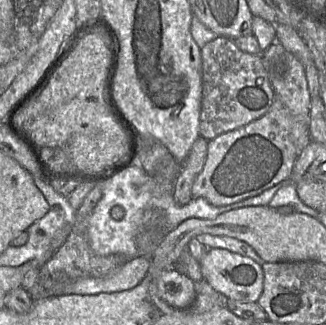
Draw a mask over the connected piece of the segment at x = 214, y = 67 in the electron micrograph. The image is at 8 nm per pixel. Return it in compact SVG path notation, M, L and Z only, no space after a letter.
M219 37L201 48L202 101L199 136L208 141L262 117L274 101L274 90L261 55L241 51L233 40Z

